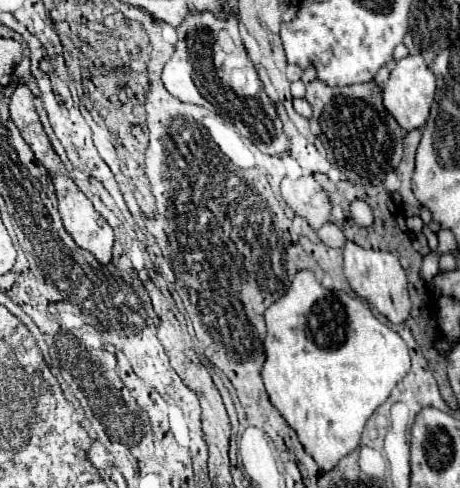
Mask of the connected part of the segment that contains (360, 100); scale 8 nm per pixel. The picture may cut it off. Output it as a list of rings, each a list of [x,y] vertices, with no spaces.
[[[314,79],[306,85],[306,101],[314,111],[312,133],[324,145],[330,163],[352,183],[382,183],[384,175],[396,167],[396,159],[402,157],[402,129],[382,105],[382,89],[374,81],[330,87]]]

